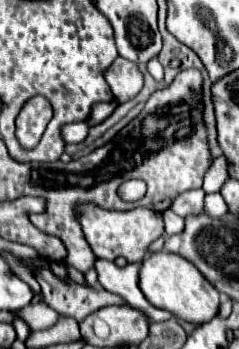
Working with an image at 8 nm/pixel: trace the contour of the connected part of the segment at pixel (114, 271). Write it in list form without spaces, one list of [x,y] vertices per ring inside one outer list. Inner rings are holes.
[[[97,260],[95,270],[99,274],[99,284],[105,290],[119,294],[129,306],[151,316],[151,322],[161,322],[173,317],[169,312],[159,310],[153,304],[149,304],[147,298],[143,296],[143,292],[139,288],[139,264],[127,264],[123,268],[119,268],[115,262]]]

